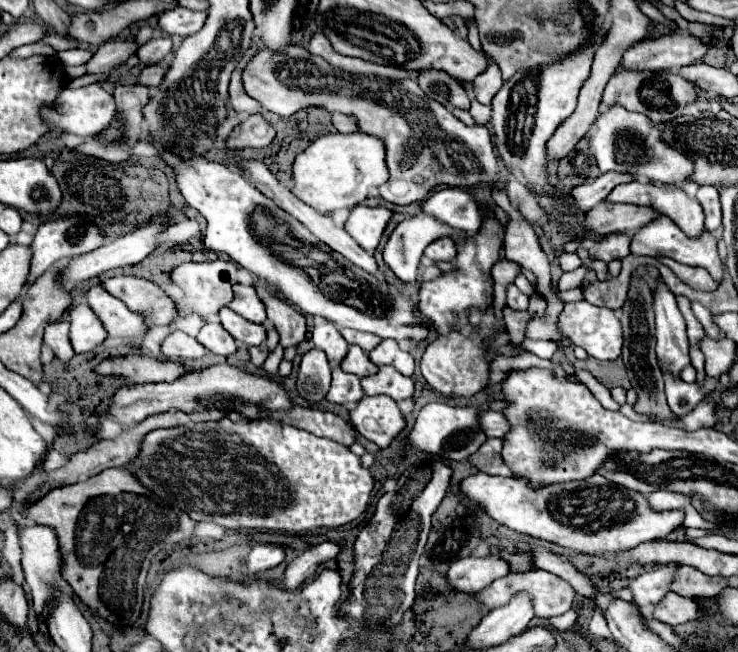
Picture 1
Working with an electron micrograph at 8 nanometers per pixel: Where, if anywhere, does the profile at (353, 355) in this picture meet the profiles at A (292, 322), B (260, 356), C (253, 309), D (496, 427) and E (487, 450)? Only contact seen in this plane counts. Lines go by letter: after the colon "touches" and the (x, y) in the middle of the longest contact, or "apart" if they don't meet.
A: apart
B: apart
C: apart
D: apart
E: apart

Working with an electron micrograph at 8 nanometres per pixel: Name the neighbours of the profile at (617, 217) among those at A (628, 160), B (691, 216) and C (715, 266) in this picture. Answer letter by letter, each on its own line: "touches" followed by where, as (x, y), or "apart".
A: apart
B: touches (635, 204)
C: touches (645, 225)

